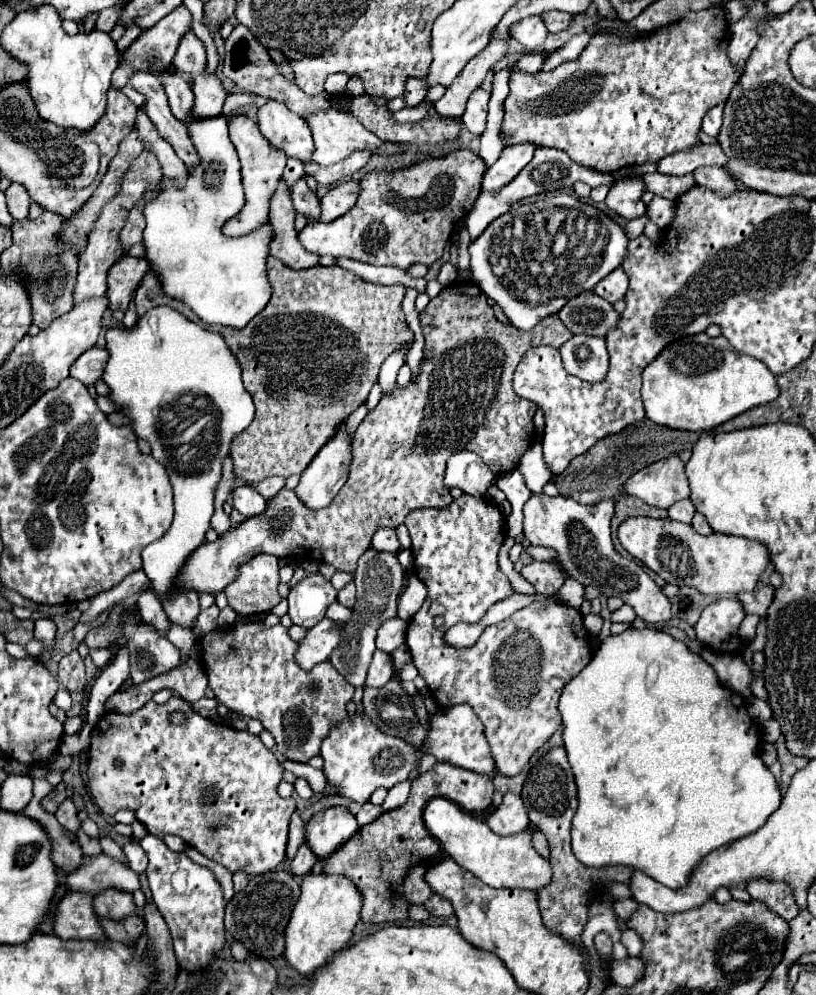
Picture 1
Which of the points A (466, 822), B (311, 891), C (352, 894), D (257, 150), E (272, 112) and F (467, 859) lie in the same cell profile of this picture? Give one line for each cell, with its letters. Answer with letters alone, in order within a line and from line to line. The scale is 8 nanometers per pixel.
A F
B C
D
E

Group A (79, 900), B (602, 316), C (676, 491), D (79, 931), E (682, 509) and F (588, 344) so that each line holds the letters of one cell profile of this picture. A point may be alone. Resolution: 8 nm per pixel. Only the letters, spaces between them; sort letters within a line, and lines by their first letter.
A D
B
C
E
F

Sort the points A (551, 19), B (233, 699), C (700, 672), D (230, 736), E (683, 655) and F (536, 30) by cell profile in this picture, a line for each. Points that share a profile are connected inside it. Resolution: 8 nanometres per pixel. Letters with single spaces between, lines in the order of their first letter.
A
B
C E
D
F

